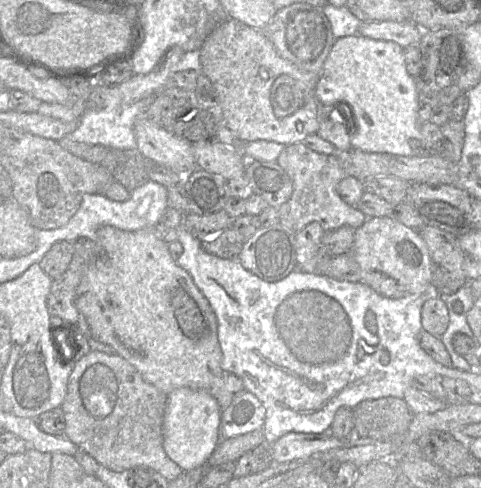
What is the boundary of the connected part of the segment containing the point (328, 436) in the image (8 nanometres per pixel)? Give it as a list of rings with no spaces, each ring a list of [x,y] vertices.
[[[289,432],[269,445],[273,463],[285,463],[337,448],[344,440],[330,432],[321,434]]]

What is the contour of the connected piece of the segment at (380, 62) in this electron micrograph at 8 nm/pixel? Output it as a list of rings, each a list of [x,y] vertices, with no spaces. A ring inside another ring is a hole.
[[[360,34],[345,36],[345,37],[336,39],[335,43],[333,44],[333,46],[332,46],[332,48],[330,50],[330,53],[329,53],[327,59],[324,62],[323,69],[322,69],[321,73],[319,74],[319,80],[318,80],[318,82],[316,84],[315,89],[314,89],[313,96],[315,97],[316,101],[319,104],[323,104],[323,105],[346,104],[349,107],[351,112],[347,111],[346,115],[350,114],[350,117],[351,117],[351,147],[353,149],[361,150],[361,151],[367,152],[367,153],[383,153],[383,154],[402,155],[402,156],[428,155],[428,154],[426,154],[424,139],[423,139],[422,134],[421,134],[421,124],[422,123],[420,123],[419,116],[418,116],[418,91],[417,91],[417,88],[416,88],[415,79],[414,79],[414,77],[412,77],[408,73],[408,71],[406,69],[406,65],[405,65],[405,61],[404,61],[403,48],[399,44],[397,44],[397,43],[395,43],[393,41],[374,40],[374,39],[371,39],[371,38],[364,37],[364,36],[360,35]]]

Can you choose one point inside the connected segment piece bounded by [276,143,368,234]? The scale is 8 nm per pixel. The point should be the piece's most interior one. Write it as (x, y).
(315, 176)

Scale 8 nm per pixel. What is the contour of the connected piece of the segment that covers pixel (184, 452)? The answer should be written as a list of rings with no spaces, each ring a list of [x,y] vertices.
[[[189,387],[177,388],[167,394],[163,419],[163,447],[168,457],[183,471],[206,465],[219,444],[221,409],[209,391]]]

